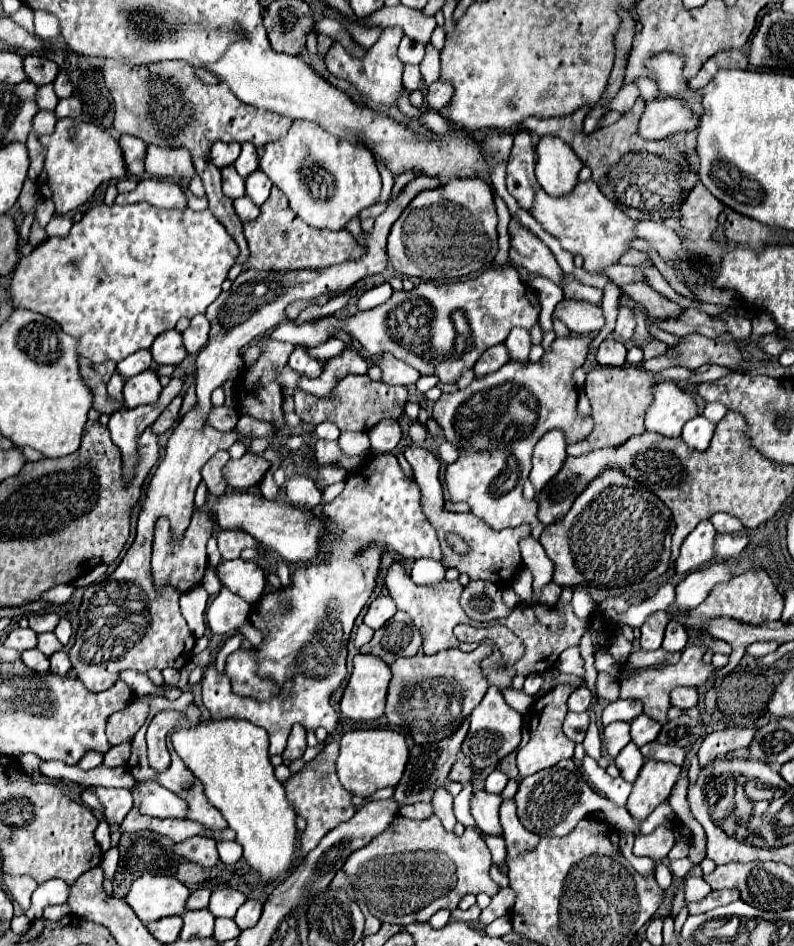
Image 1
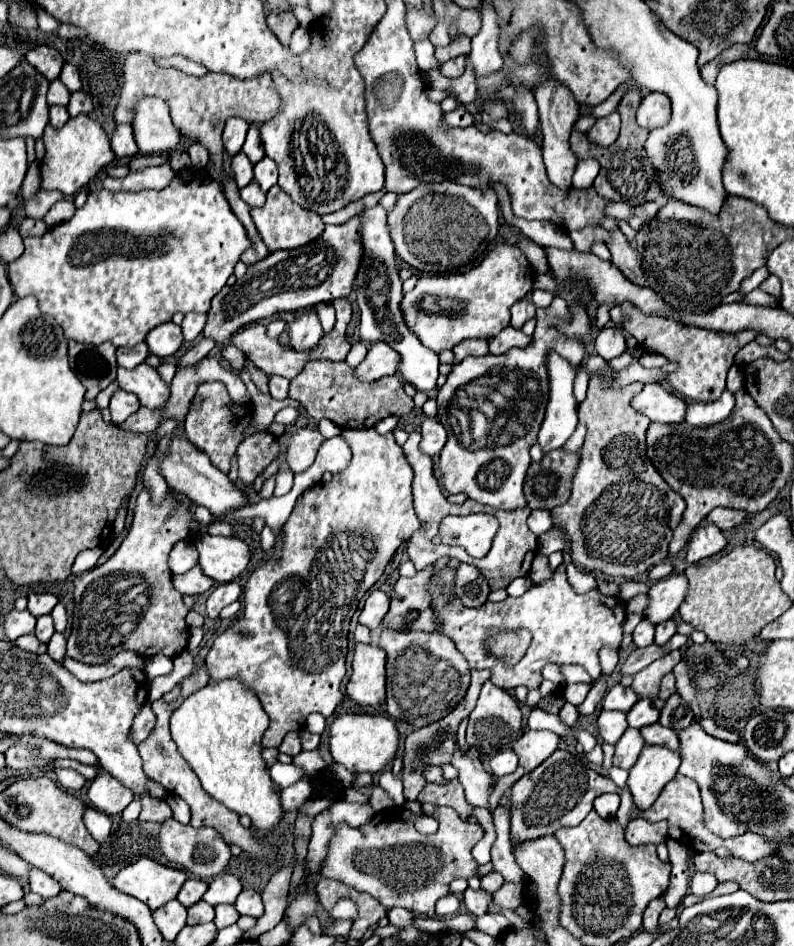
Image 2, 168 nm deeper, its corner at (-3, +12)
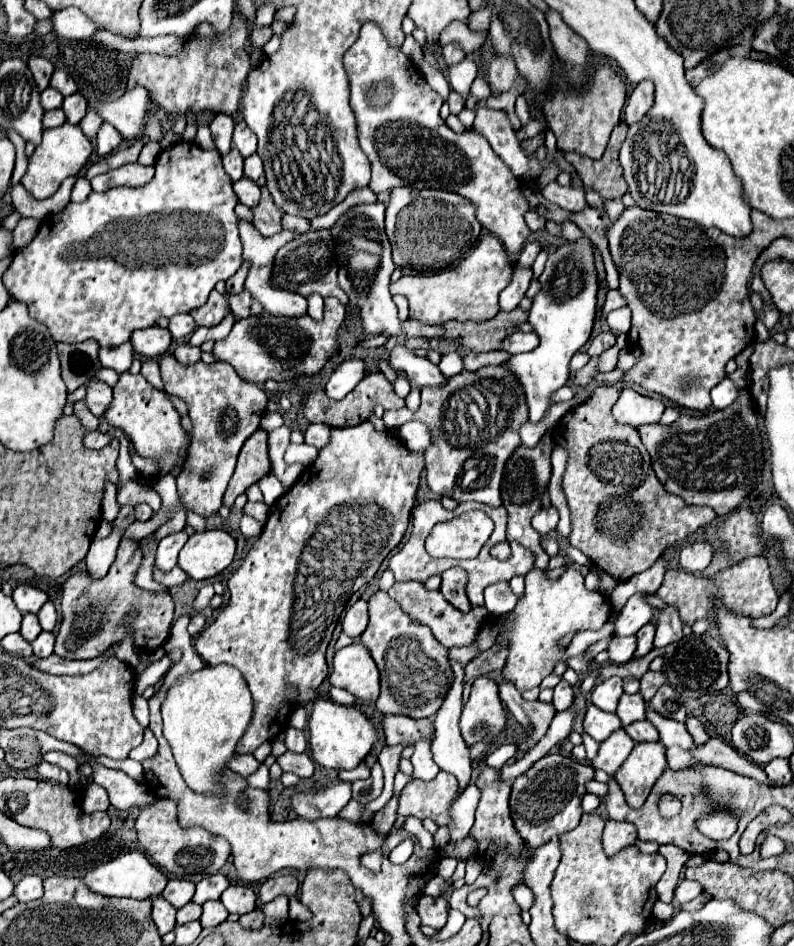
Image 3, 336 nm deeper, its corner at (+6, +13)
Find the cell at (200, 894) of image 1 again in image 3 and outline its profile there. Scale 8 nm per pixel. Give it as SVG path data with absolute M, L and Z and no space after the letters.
M171 878L161 896L163 896L171 906L181 908L181 906L185 906L187 902L191 902L193 892L195 892L195 884L193 884L193 882L183 880L183 878Z

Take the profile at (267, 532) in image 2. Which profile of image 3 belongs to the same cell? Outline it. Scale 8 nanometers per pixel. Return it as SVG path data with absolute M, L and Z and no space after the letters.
M243 514L243 518L241 518L241 534L243 534L245 538L249 538L249 536L259 536L261 530L263 530L263 524L259 524L255 518Z

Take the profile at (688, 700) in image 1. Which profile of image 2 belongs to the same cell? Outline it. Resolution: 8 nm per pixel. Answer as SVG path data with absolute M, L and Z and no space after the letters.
M668 673L668 675L664 675L664 681L660 685L660 699L666 701L672 693L676 693L676 677L674 677L674 673Z

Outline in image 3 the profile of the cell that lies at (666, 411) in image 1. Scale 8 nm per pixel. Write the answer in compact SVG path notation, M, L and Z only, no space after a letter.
M633 388L621 390L619 400L613 406L613 416L619 420L619 424L629 424L633 428L639 428L643 424L659 422L665 406L661 400L643 396L635 392Z

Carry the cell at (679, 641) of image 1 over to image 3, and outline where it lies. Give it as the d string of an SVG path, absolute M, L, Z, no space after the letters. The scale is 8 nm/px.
M649 622L637 632L637 650L635 650L633 658L641 658L653 648L653 636L655 636L655 624Z

